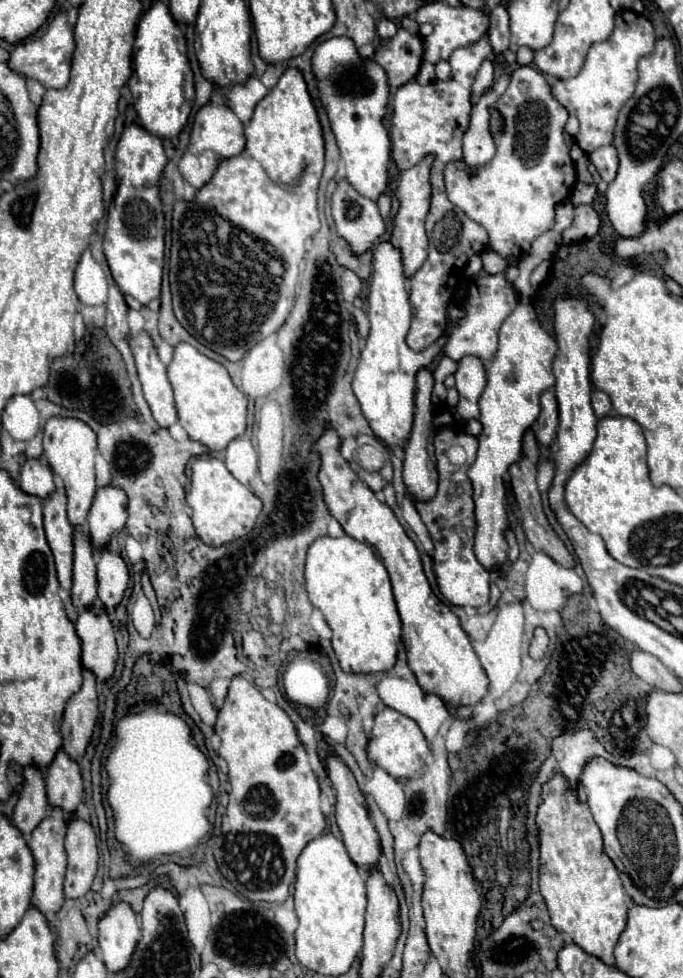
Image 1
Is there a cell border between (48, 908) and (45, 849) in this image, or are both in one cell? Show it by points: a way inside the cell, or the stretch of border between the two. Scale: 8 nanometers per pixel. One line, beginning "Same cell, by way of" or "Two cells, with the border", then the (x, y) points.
Same cell, by way of (47, 904), (46, 884), (45, 861)

